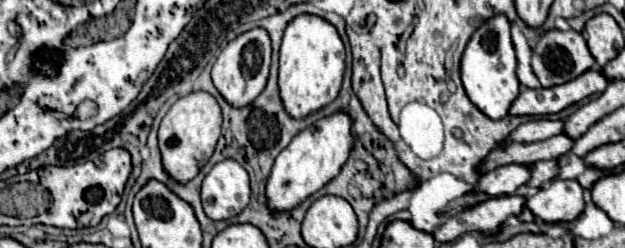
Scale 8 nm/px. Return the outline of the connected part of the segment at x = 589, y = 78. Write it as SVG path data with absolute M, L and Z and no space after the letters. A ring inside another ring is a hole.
M588 71L576 81L556 85L552 89L522 89L512 103L510 115L554 115L566 107L606 89L608 81L600 71Z

